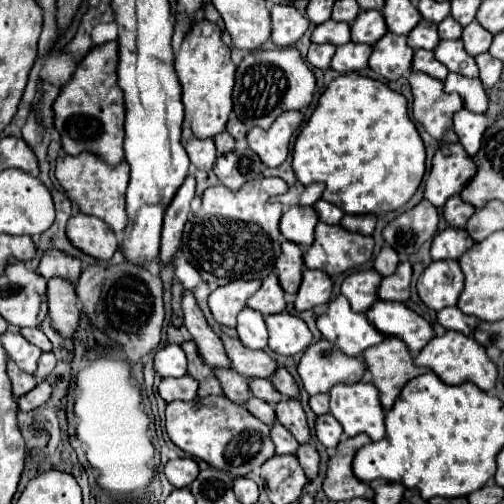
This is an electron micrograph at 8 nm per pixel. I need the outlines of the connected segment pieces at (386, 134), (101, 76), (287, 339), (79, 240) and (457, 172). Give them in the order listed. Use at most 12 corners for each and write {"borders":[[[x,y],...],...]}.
{"borders":[[[336,77],[296,137],[344,213],[406,205],[426,171],[406,97]],[[118,41],[96,45],[54,101],[68,155],[124,161]],[[290,313],[268,315],[268,347],[296,355],[312,341],[308,325]],[[70,217],[66,235],[76,249],[110,261],[118,239],[102,219]],[[442,143],[424,195],[434,207],[460,193],[476,165],[460,143]]]}

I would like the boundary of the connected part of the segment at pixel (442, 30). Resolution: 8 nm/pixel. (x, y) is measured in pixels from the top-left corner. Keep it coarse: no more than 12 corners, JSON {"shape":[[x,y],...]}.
{"shape":[[446,17],[438,23],[440,39],[460,39],[462,25]]}

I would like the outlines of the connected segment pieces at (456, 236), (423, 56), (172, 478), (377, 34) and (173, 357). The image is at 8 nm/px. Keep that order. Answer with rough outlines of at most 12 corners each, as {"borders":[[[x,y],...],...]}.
{"borders":[[[446,227],[432,239],[430,255],[460,259],[474,241],[466,229]],[[434,51],[414,53],[412,69],[444,81],[448,69],[434,57]],[[190,457],[168,461],[164,473],[178,487],[198,477],[198,463]],[[360,11],[352,41],[374,45],[388,31],[380,11]],[[166,345],[154,355],[162,377],[186,375],[186,353],[180,345]]]}

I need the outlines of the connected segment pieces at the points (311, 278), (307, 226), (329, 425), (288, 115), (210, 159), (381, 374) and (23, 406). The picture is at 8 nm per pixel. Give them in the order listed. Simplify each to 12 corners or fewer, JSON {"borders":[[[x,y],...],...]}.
{"borders":[[[306,269],[294,307],[306,311],[326,305],[332,279]],[[290,207],[280,233],[302,249],[314,243],[314,207]],[[330,413],[316,419],[316,437],[328,449],[342,439],[340,423]],[[302,111],[282,113],[270,129],[248,131],[248,147],[266,167],[288,157]],[[188,125],[182,145],[196,169],[210,171],[218,159],[214,141],[194,137]],[[384,337],[364,351],[384,411],[410,379],[414,365],[406,343]],[[48,381],[16,399],[20,411],[32,411],[52,393]]]}

